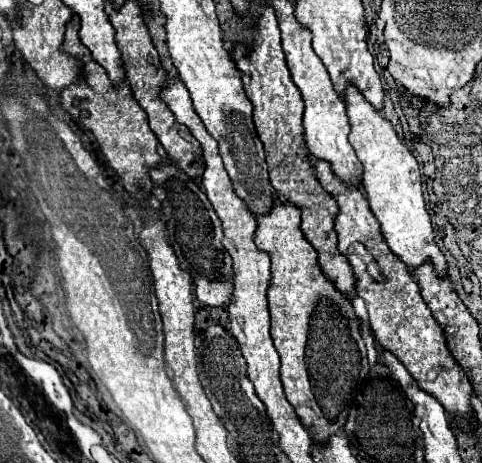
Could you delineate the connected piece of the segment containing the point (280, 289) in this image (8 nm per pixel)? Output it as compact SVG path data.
M274 199L270 213L258 215L256 229L256 247L266 251L272 259L272 279L268 289L270 317L272 317L272 339L274 347L280 355L280 379L286 391L288 401L294 405L300 421L310 431L314 441L326 441L332 433L338 433L348 417L348 399L366 375L368 375L368 359L366 345L360 335L360 319L354 313L352 301L346 293L342 293L336 283L332 283L318 265L318 253L312 243L302 233L300 207L292 203L282 203Z

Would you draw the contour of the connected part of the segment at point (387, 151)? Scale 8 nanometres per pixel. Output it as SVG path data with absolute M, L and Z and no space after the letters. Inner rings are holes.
M346 83L344 103L348 109L350 119L350 143L362 163L362 189L370 203L372 213L380 221L382 235L392 247L392 251L408 265L408 269L422 265L426 259L432 259L436 271L442 275L446 273L446 259L444 253L436 247L434 229L430 223L430 215L426 211L426 203L422 197L422 181L420 181L420 167L414 159L412 151L400 141L394 125L364 101L358 87Z

